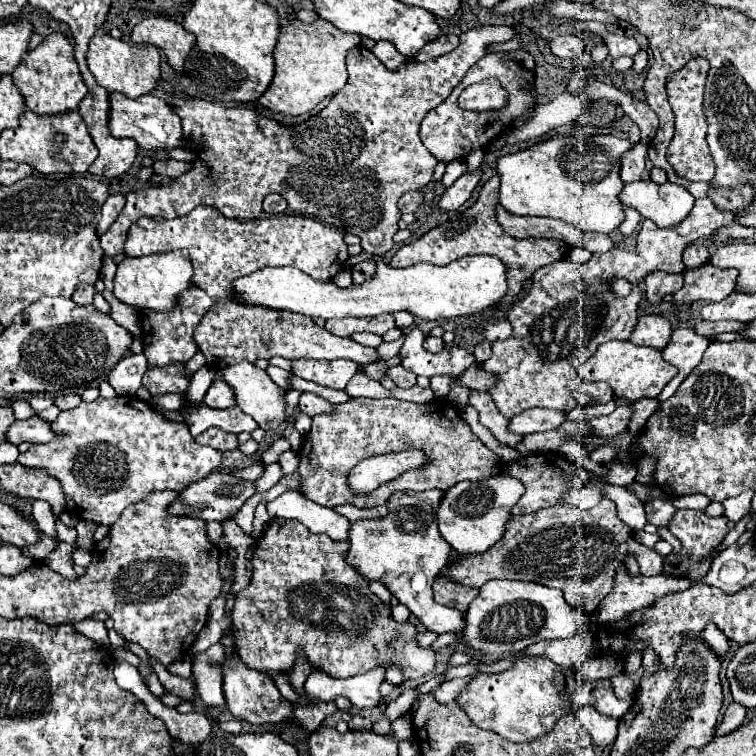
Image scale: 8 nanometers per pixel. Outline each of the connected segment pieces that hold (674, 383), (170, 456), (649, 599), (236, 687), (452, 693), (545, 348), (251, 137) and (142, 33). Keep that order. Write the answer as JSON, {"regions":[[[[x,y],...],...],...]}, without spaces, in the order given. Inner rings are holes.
{"regions":[[[[685,327],[673,329],[669,343],[661,353],[667,363],[679,369],[679,373],[659,393],[659,401],[669,399],[677,391],[677,387],[683,383],[683,379],[701,363],[701,357],[707,345],[709,345],[709,339],[697,335],[693,329],[685,329]]],[[[117,395],[113,399],[99,397],[91,403],[83,401],[75,409],[61,411],[59,419],[53,421],[53,429],[63,435],[59,441],[33,445],[25,453],[21,453],[17,461],[27,469],[47,471],[47,475],[59,479],[65,493],[67,511],[75,513],[79,519],[107,527],[111,527],[121,517],[127,505],[145,499],[147,493],[163,491],[163,489],[183,491],[183,487],[207,477],[211,471],[219,467],[223,457],[219,451],[195,443],[185,423],[171,421],[161,413],[157,413],[149,403],[141,401],[139,397],[127,397],[127,395],[121,397]]],[[[623,565],[617,573],[615,591],[611,591],[595,611],[597,623],[599,625],[617,623],[623,617],[627,617],[629,613],[639,611],[641,607],[649,607],[651,603],[655,603],[657,599],[661,599],[669,593],[689,589],[691,583],[693,581],[687,577],[671,577],[671,575],[665,575],[665,577],[639,575],[635,579],[631,579]]],[[[237,655],[227,657],[223,663],[223,691],[227,699],[227,709],[243,721],[249,721],[253,725],[263,723],[283,723],[293,719],[293,703],[287,701],[273,683],[267,683],[267,673],[259,673],[255,669],[249,669]]],[[[477,671],[475,675],[469,675],[469,677],[463,677],[463,679],[451,679],[451,681],[445,681],[443,685],[439,685],[439,687],[435,689],[435,697],[437,697],[441,703],[455,701],[455,699],[467,689],[467,685],[469,685],[475,677],[479,677],[479,675],[483,675],[483,671]]],[[[705,197],[695,201],[695,207],[691,209],[691,213],[675,227],[669,229],[661,229],[651,221],[643,221],[641,231],[637,235],[637,247],[635,251],[615,251],[615,247],[603,255],[593,255],[589,263],[579,265],[573,263],[569,259],[561,259],[555,261],[551,265],[545,265],[541,269],[535,271],[533,275],[533,285],[531,291],[525,295],[525,299],[517,301],[515,305],[511,305],[511,309],[507,311],[507,319],[513,327],[513,333],[509,339],[493,343],[493,355],[481,363],[481,367],[487,373],[493,373],[497,377],[495,385],[489,389],[489,395],[493,397],[497,409],[505,415],[505,417],[513,417],[519,411],[531,409],[531,407],[545,407],[545,409],[557,409],[563,413],[573,411],[575,407],[579,407],[577,399],[573,397],[573,391],[583,389],[587,391],[589,397],[593,397],[593,403],[589,405],[599,405],[599,403],[609,403],[613,399],[613,391],[609,385],[583,385],[583,381],[579,379],[579,367],[595,353],[595,349],[601,343],[619,339],[619,341],[627,341],[631,335],[633,325],[637,323],[637,309],[639,303],[643,299],[641,293],[641,279],[653,271],[667,271],[667,273],[683,273],[685,265],[681,261],[681,253],[683,249],[703,237],[711,237],[715,231],[719,231],[721,227],[733,225],[735,223],[735,213],[733,211],[723,211],[721,207],[715,207],[715,203]],[[611,279],[627,279],[631,283],[631,295],[619,299],[613,291],[611,291]],[[577,283],[585,283],[585,289],[579,289]]],[[[485,25],[479,29],[469,29],[461,33],[461,43],[453,51],[429,59],[425,63],[415,59],[405,59],[395,71],[387,71],[383,63],[365,47],[355,47],[347,55],[347,85],[339,89],[329,105],[321,109],[315,121],[305,121],[293,127],[285,127],[273,117],[257,115],[255,109],[235,107],[227,109],[219,103],[211,103],[201,97],[189,97],[183,93],[169,93],[167,103],[181,117],[183,137],[197,147],[193,151],[193,167],[181,177],[173,179],[167,187],[153,185],[141,191],[127,193],[127,205],[119,213],[117,221],[101,235],[101,247],[105,255],[115,257],[123,253],[123,241],[129,227],[139,217],[163,217],[175,219],[187,215],[197,205],[217,207],[225,217],[237,221],[249,221],[263,215],[263,199],[269,193],[279,193],[287,199],[289,211],[319,219],[321,223],[341,229],[343,233],[353,233],[361,239],[361,247],[369,255],[383,255],[393,247],[393,235],[399,229],[401,211],[397,207],[399,197],[411,189],[423,189],[431,179],[437,159],[427,151],[419,139],[419,123],[439,103],[443,103],[451,91],[459,85],[471,65],[487,55],[489,45],[505,43],[515,35],[513,27],[507,25]]],[[[149,17],[135,25],[131,41],[137,45],[155,45],[173,69],[183,71],[183,61],[195,43],[195,35],[187,33],[183,25],[169,17]]]]}

